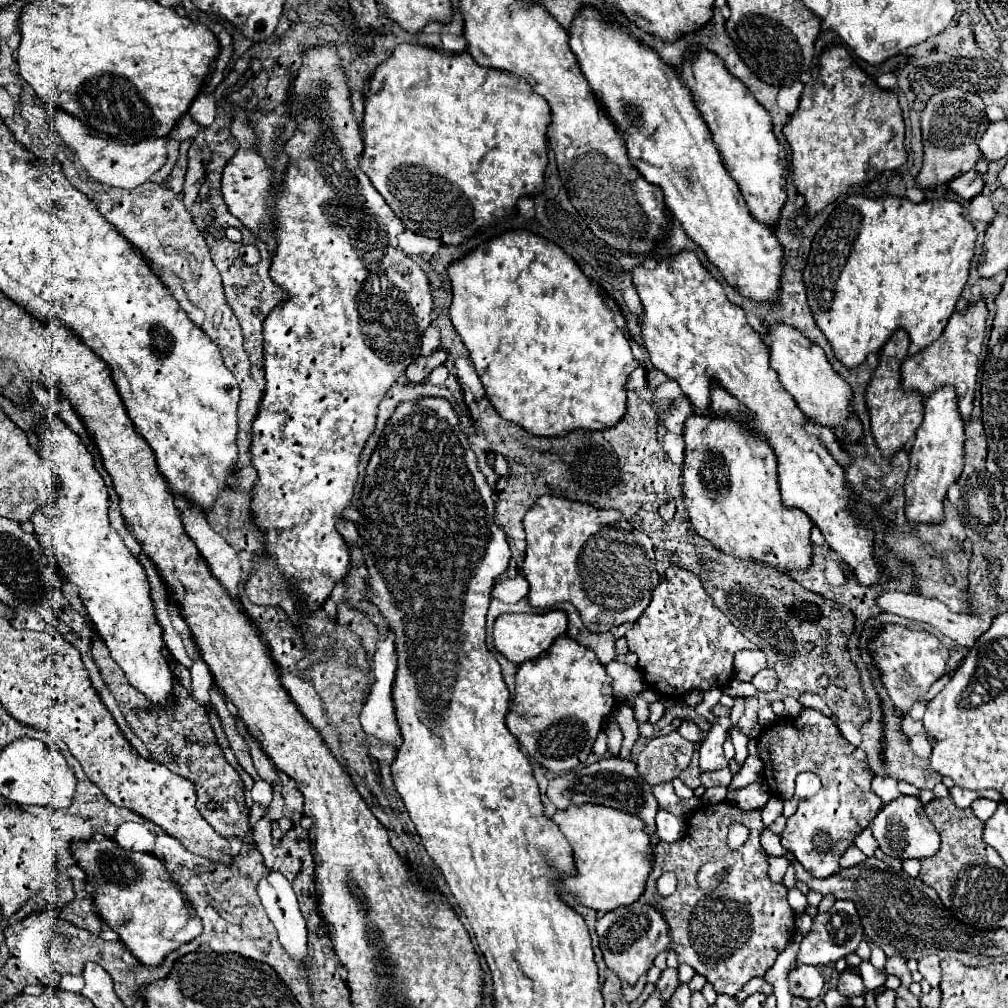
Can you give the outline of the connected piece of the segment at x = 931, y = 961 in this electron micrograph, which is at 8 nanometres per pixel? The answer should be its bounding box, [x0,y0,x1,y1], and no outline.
[918,955,940,987]

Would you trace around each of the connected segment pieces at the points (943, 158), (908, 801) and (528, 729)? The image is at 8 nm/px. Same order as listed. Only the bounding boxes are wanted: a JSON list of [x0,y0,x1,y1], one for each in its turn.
[[916,87,988,189],[870,795,940,859],[506,635,614,773]]

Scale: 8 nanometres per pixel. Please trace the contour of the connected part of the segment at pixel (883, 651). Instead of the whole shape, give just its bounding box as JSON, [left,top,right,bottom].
[868,625,948,741]

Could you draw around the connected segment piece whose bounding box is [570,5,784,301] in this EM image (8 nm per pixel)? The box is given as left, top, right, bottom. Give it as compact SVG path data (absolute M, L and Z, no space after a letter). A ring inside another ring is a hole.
M582 5L578 15L570 25L570 49L578 59L578 65L588 79L596 99L606 109L610 121L624 131L624 143L628 149L630 163L640 171L640 175L662 189L664 203L674 219L678 219L692 241L696 241L712 265L720 269L730 285L754 301L776 301L780 275L782 275L782 247L772 231L772 227L756 221L732 177L724 169L724 161L712 141L712 133L704 123L700 111L696 109L690 89L680 81L676 69L668 67L662 57L640 43L630 33L620 33L614 25L602 17L596 17L592 5Z

